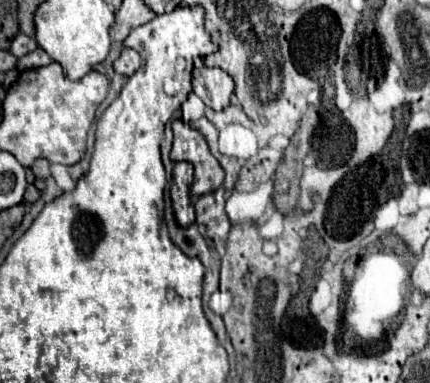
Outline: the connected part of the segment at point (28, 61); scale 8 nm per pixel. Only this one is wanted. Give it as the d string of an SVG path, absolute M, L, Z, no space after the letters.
M37 48L35 52L31 52L31 54L27 54L27 56L23 56L21 60L19 60L19 64L17 64L17 70L27 70L27 68L39 68L39 66L47 66L47 64L51 64L51 58L47 56L47 52L43 52L41 48Z

